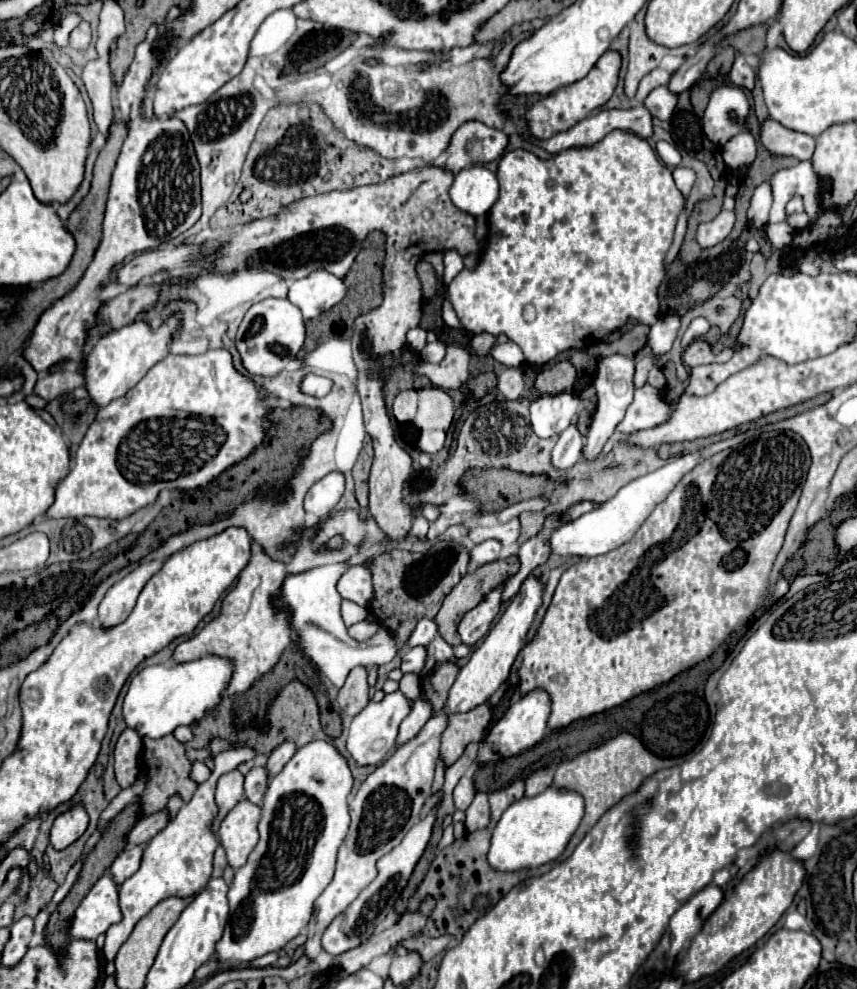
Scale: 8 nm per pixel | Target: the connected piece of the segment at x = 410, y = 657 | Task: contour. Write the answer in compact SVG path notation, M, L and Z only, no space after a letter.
M422 645L422 647L408 647L404 653L402 653L402 673L414 673L414 675L420 675L420 671L424 669L426 665L426 659L428 659L428 649Z

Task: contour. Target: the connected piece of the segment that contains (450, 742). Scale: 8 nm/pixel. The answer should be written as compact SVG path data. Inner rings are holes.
M490 701L478 705L472 711L448 715L448 725L442 733L440 743L440 761L444 761L444 767L454 765L464 755L468 743L482 741L486 729L490 727L490 721L492 721Z

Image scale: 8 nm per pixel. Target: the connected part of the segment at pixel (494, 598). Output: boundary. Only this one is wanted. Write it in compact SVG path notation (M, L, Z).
M502 587L490 591L486 595L486 599L478 607L474 607L472 611L468 611L462 617L462 621L458 625L458 633L460 633L460 637L462 637L464 643L476 645L488 633L492 621L496 619L498 611L502 609L502 605L500 605L500 593L502 593Z

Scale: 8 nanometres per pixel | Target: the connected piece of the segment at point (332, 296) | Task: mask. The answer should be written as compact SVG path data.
M318 269L298 281L292 281L288 299L302 311L304 319L308 321L340 303L346 291L348 287L344 277L338 279L338 275L330 275L330 271Z

